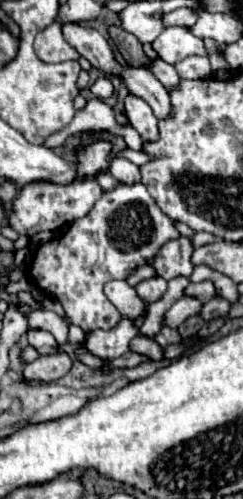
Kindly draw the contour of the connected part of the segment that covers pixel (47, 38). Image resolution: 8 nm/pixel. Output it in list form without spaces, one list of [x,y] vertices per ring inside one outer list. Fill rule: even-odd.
[[[58,22],[46,26],[42,32],[38,32],[34,40],[34,50],[40,60],[44,62],[66,62],[66,60],[78,60],[80,54],[64,40],[62,26]]]

